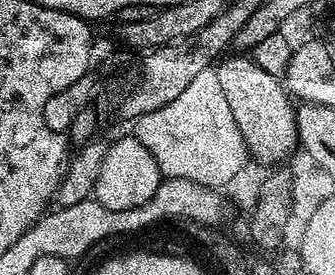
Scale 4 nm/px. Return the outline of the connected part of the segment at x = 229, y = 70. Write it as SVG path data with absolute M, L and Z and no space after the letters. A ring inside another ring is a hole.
M225 56L215 66L214 72L218 83L222 83L222 91L226 91L226 103L230 103L230 112L234 115L234 123L238 123L249 158L253 162L287 162L298 149L297 106L281 78L279 81L270 70L251 61L248 58L251 56L236 56L240 57Z

